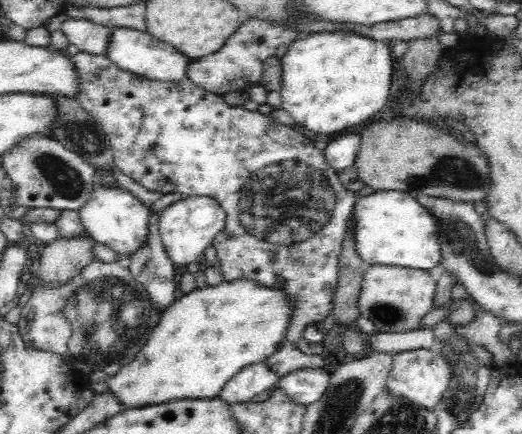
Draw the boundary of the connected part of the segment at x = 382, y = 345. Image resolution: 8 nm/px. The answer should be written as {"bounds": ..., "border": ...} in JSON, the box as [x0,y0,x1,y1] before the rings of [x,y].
{"bounds":[368,327,433,353],"border":[[[423,327],[409,332],[376,332],[368,336],[368,345],[372,352],[398,353],[404,350],[413,350],[419,347],[431,349],[433,344],[432,327]]]}

